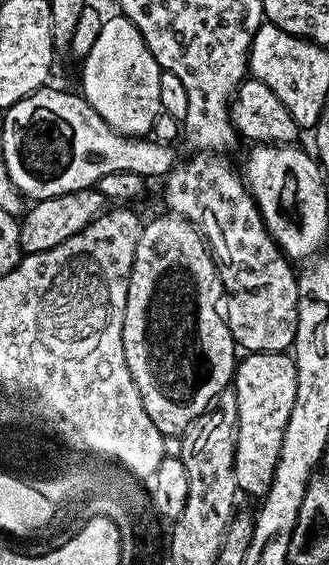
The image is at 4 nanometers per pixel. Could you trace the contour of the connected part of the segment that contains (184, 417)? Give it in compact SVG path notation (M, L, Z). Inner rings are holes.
M170 212L164 215L164 218L146 223L137 240L125 300L123 347L125 364L129 364L133 384L137 384L137 392L141 396L141 404L145 404L145 412L149 412L149 420L153 420L164 435L182 435L197 416L206 412L213 399L232 385L237 347L221 309L224 293L223 285L219 283L219 269L215 267L203 235L192 222L186 222Z

